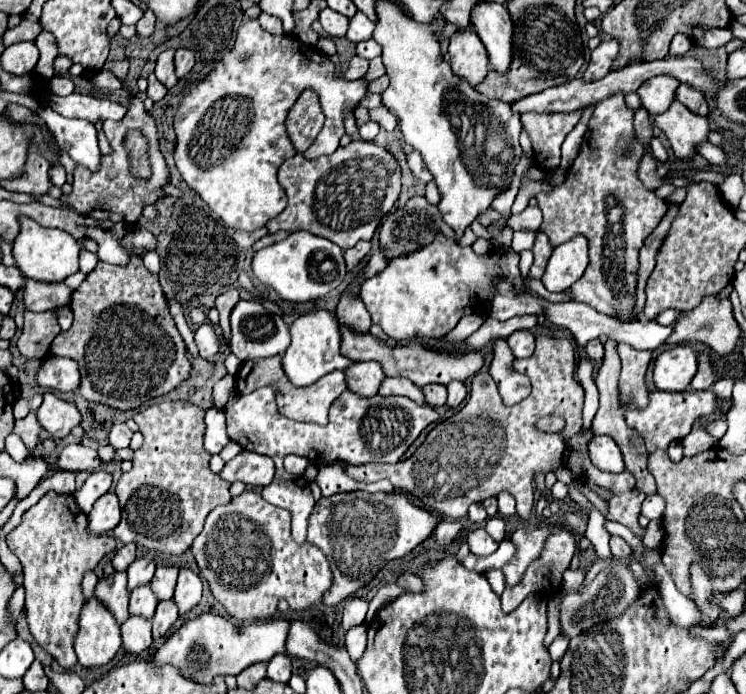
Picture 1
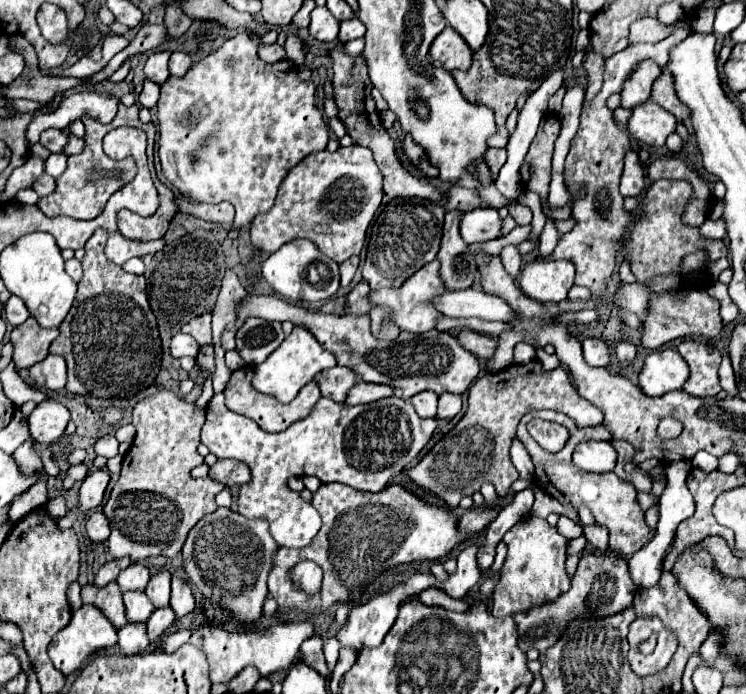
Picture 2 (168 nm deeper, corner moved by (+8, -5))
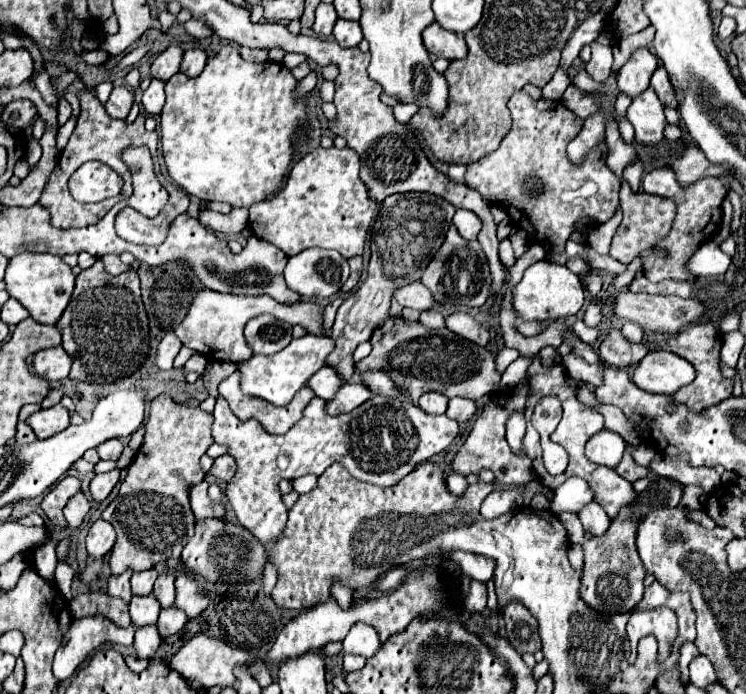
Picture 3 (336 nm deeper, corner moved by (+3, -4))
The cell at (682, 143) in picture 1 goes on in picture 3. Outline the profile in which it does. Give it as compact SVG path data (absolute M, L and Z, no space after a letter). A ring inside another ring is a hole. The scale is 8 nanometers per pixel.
M648 87L632 101L626 117L634 127L636 143L652 147L664 141L664 127L668 125L668 121L664 117L664 105L660 103L660 99L656 99L652 87Z

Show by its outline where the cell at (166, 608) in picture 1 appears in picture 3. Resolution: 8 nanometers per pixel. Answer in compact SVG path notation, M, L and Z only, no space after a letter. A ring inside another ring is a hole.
M168 607L160 611L160 619L156 623L160 637L170 637L174 633L178 633L184 625L186 625L188 617L184 611L180 611L178 607Z

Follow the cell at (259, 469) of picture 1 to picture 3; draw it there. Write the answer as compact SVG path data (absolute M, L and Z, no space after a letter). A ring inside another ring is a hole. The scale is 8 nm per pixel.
M222 455L222 457L218 457L216 461L214 461L214 465L212 465L212 469L210 469L210 473L218 479L218 481L230 481L234 475L236 475L236 461L230 457L230 455Z

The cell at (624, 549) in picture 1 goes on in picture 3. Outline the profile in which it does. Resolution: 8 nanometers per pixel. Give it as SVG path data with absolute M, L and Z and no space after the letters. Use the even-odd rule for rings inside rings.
M590 501L580 513L578 513L582 525L586 531L590 531L594 537L600 537L604 535L604 531L608 531L610 527L610 519L608 515L602 511L600 505L596 505L594 501Z

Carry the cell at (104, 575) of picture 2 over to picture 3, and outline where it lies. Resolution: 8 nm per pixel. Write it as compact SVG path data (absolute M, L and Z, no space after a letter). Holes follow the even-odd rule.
M124 571L122 575L110 575L108 577L108 595L120 597L124 601L132 599L132 591L130 591L130 575L132 571Z

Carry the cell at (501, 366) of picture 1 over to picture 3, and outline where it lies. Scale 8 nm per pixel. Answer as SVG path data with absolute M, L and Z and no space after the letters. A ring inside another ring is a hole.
M452 313L450 317L446 317L446 327L450 331L454 331L456 335L460 335L460 337L464 337L464 339L480 345L480 347L486 347L490 341L488 331L476 319L472 319L466 313Z

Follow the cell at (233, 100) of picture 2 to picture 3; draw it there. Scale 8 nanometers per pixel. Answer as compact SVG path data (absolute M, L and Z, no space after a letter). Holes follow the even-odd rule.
M236 43L224 45L198 77L184 73L172 75L166 83L166 105L160 113L160 141L172 181L198 199L222 201L246 209L268 195L276 195L284 187L296 147L308 137L304 133L304 125L308 125L308 97L298 95L296 87L298 81L288 67L270 61L244 61Z

